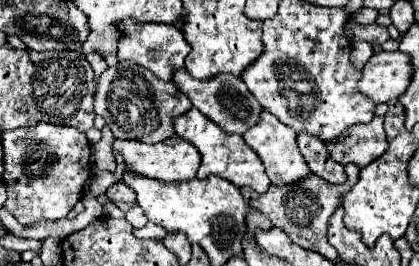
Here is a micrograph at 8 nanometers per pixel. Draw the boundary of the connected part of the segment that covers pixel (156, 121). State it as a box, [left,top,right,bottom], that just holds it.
[95,63,191,143]

